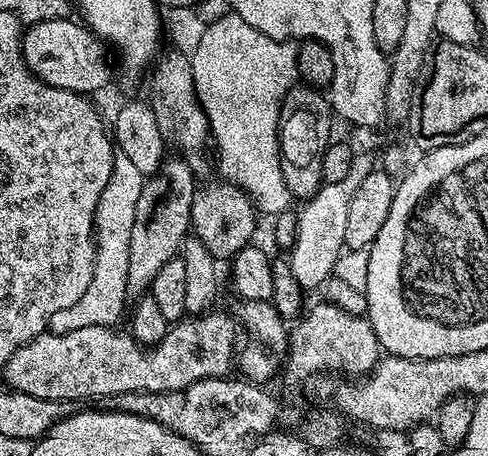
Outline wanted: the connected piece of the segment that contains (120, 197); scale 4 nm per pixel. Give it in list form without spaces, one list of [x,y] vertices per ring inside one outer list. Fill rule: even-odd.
[[[121,152],[114,155],[112,176],[100,196],[100,204],[94,217],[94,271],[92,282],[88,284],[88,292],[76,300],[69,308],[60,308],[56,316],[52,316],[48,330],[51,334],[76,332],[76,328],[92,328],[93,326],[113,327],[118,313],[128,306],[126,296],[126,277],[128,276],[128,244],[132,232],[132,220],[136,212],[136,202],[140,200],[144,177],[139,169]]]

